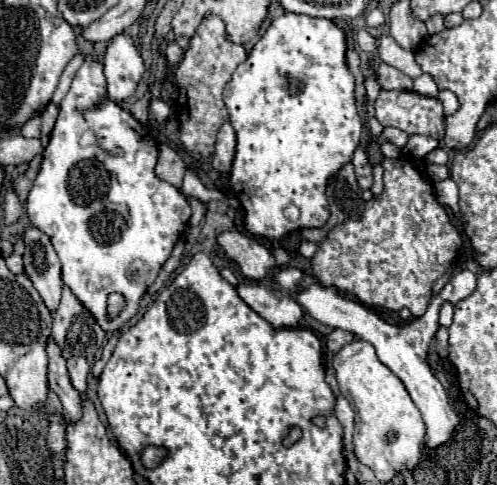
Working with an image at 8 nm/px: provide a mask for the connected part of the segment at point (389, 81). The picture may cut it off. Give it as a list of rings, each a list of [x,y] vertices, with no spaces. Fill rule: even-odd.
[[[386,62],[378,64],[378,84],[382,90],[412,90],[412,78],[388,66]]]

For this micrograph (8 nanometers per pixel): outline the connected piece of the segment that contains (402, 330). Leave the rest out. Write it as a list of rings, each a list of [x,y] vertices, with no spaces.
[[[462,270],[456,276],[452,276],[446,282],[446,286],[432,298],[432,304],[428,306],[426,314],[420,316],[420,318],[416,318],[416,320],[412,320],[412,322],[408,322],[406,326],[392,326],[392,324],[384,322],[376,312],[368,310],[358,300],[340,296],[336,288],[322,288],[310,276],[304,278],[304,286],[306,288],[302,292],[298,292],[296,300],[298,300],[298,304],[312,318],[316,318],[318,322],[322,322],[326,326],[352,332],[356,338],[370,342],[376,348],[376,354],[378,354],[380,362],[384,366],[388,366],[402,380],[402,384],[406,386],[410,398],[412,398],[412,402],[416,404],[416,408],[420,410],[420,414],[424,418],[424,424],[426,424],[426,440],[424,440],[424,446],[426,446],[426,450],[430,452],[430,450],[438,448],[440,444],[450,442],[452,432],[458,426],[458,414],[450,406],[450,400],[448,400],[448,394],[446,394],[444,386],[432,374],[426,356],[428,356],[430,340],[434,338],[434,334],[436,334],[438,326],[440,326],[438,324],[438,312],[440,312],[442,304],[444,302],[460,302],[466,296],[470,296],[474,292],[474,288],[476,288],[476,276],[470,270]]]

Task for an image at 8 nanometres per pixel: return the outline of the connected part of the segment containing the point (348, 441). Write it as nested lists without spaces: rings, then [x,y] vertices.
[[[340,394],[336,398],[336,408],[334,408],[334,416],[340,420],[340,424],[344,426],[344,452],[348,454],[352,450],[352,432],[354,432],[354,410],[348,404],[348,400]]]

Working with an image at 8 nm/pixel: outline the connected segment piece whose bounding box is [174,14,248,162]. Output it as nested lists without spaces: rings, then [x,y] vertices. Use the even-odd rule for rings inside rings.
[[[208,14],[190,38],[184,58],[174,72],[176,86],[186,94],[186,112],[184,120],[180,120],[180,142],[188,152],[198,154],[200,162],[204,162],[214,152],[216,132],[228,120],[228,112],[222,102],[222,90],[230,82],[236,66],[242,64],[246,58],[246,48],[228,40],[222,18],[216,14]]]

